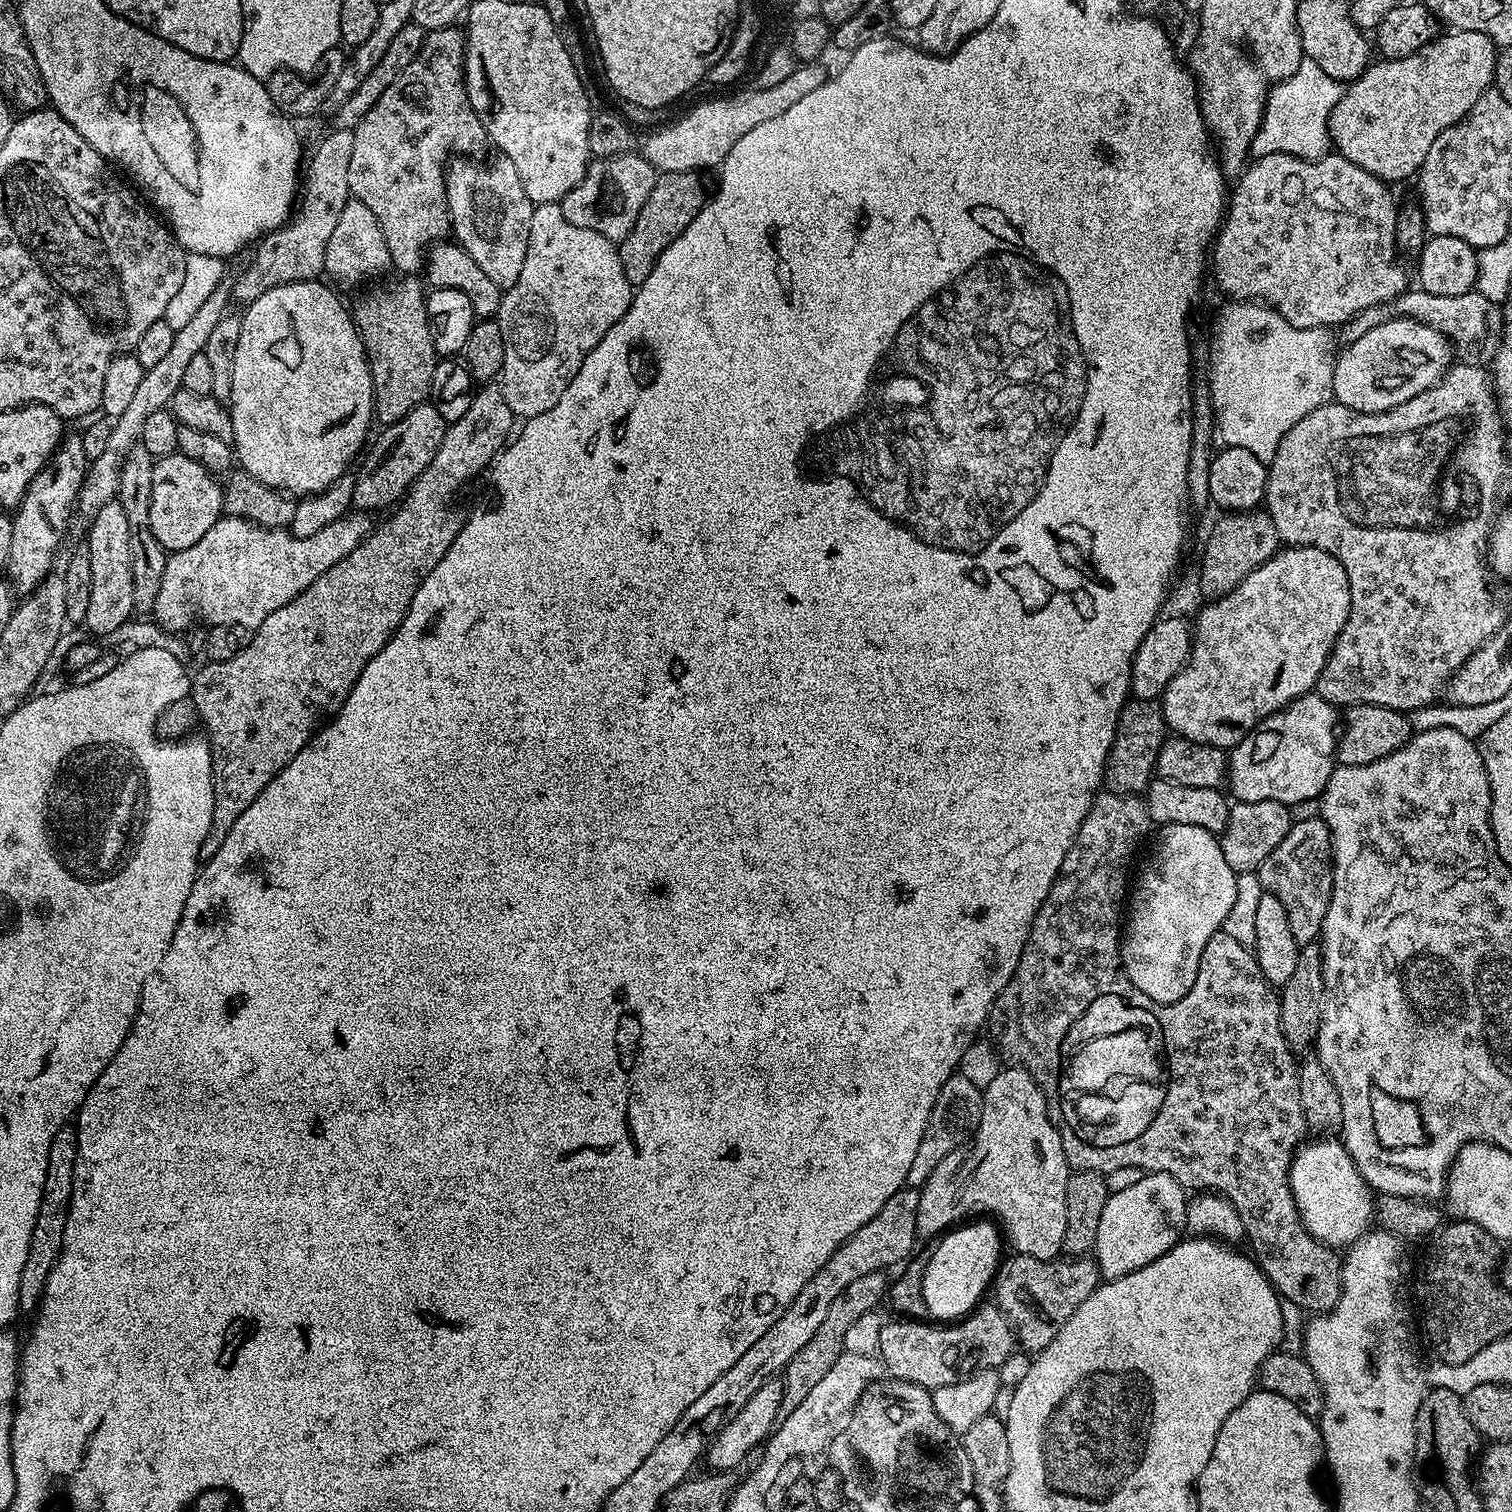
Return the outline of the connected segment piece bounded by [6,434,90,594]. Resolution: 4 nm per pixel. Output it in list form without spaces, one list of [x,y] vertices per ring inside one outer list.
[[[65,435],[42,470],[34,474],[28,492],[20,499],[12,516],[12,537],[6,569],[6,575],[9,576],[7,579],[17,593],[33,592],[48,577],[48,573],[53,571],[55,564],[52,563],[56,560],[60,539],[72,516],[74,517],[76,495],[84,485],[84,475],[88,472],[89,463],[80,435]]]

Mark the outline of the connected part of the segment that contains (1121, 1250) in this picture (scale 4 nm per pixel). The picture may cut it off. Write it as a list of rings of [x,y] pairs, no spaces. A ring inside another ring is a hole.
[[[1165,1172],[1147,1173],[1142,1182],[1111,1193],[1106,1210],[1102,1210],[1102,1222],[1098,1222],[1094,1249],[1101,1277],[1105,1281],[1117,1280],[1134,1270],[1142,1270],[1142,1266],[1162,1258],[1162,1254],[1179,1244],[1185,1231],[1188,1202],[1186,1189]]]

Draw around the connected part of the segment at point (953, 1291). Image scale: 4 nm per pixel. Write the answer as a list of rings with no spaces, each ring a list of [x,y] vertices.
[[[964,1222],[951,1230],[945,1231],[939,1237],[937,1246],[928,1256],[928,1265],[922,1278],[922,1295],[926,1297],[928,1316],[936,1322],[956,1322],[968,1315],[981,1303],[980,1295],[989,1291],[993,1283],[998,1265],[1001,1263],[1000,1240],[1002,1244],[1002,1232],[992,1222]]]

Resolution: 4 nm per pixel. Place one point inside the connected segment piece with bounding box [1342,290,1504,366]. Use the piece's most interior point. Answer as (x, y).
(1473, 325)

